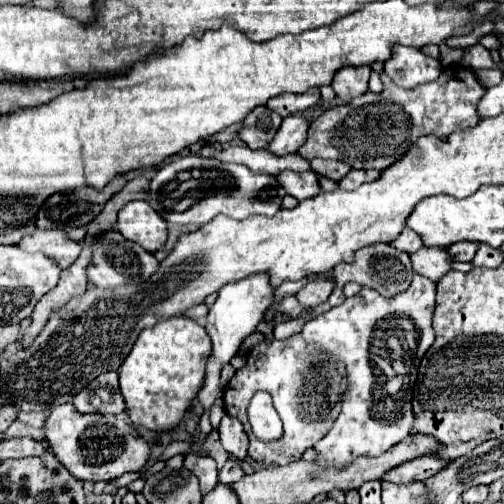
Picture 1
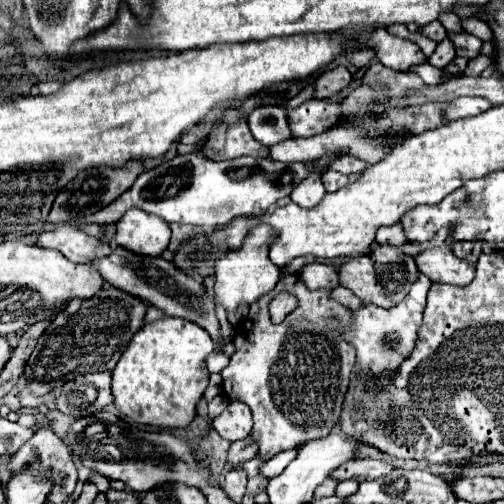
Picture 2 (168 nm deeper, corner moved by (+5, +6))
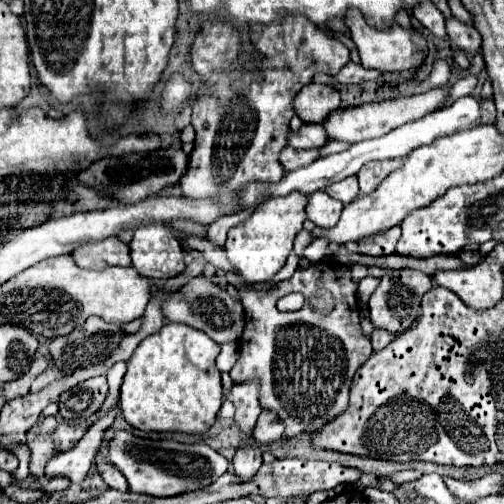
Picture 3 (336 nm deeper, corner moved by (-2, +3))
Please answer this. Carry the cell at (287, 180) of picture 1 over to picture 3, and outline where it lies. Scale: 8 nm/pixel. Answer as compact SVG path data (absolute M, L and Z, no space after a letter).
M315 191L307 197L307 217L317 225L317 227L333 227L341 215L343 203L337 199L331 199L325 191Z

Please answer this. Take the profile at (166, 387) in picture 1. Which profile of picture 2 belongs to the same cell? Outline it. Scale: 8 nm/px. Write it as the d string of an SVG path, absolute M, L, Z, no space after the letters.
M160 318L142 326L112 372L116 408L138 424L158 428L186 428L196 418L196 404L208 386L206 356L214 342L198 324L184 318Z

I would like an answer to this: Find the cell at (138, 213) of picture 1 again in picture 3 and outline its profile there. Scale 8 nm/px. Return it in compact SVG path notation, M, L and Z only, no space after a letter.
M163 223L137 227L133 231L129 249L133 267L143 277L167 279L185 269L179 239Z

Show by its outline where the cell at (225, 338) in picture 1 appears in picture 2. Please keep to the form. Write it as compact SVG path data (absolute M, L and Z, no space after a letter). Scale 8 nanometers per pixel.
M258 224L258 226L248 230L248 236L244 238L240 248L230 250L220 260L216 260L214 294L216 294L216 300L220 300L228 312L236 310L240 302L252 304L260 296L268 294L276 286L276 282L280 280L278 278L280 268L276 268L276 264L272 264L272 260L268 258L268 248L270 248L274 238L276 238L276 230L272 226Z

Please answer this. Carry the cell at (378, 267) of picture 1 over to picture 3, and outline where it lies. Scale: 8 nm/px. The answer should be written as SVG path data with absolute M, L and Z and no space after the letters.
M399 269L393 275L387 273L381 277L379 287L373 291L369 299L369 311L371 311L371 321L379 329L387 331L405 331L417 317L421 297L433 287L433 281L429 275L415 271L415 269Z

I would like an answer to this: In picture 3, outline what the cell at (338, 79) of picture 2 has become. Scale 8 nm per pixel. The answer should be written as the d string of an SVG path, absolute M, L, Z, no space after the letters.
M305 85L295 97L295 113L305 123L321 123L341 105L341 91L331 85Z

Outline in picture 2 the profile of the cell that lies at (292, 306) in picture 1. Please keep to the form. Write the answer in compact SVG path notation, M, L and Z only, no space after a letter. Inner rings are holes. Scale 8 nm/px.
M288 274L284 276L276 288L260 300L250 304L250 314L244 320L244 324L236 330L234 334L234 346L236 352L230 358L230 364L222 370L222 392L228 400L240 400L250 406L252 416L254 416L254 428L252 428L252 438L260 444L258 456L262 460L268 460L276 456L280 450L290 450L296 444L328 436L330 430L336 426L344 402L344 394L348 390L350 374L356 364L356 350L350 342L340 338L338 328L330 328L326 322L330 318L338 318L342 328L346 328L352 322L352 312L344 308L342 304L334 302L330 298L330 290L308 290L306 284L302 282L300 274ZM278 292L290 292L296 294L300 300L300 306L286 316L282 324L272 324L268 316L268 304L272 300L272 294Z

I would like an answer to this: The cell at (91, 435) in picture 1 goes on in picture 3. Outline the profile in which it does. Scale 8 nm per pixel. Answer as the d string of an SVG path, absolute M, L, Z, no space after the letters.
M115 431L109 441L109 461L125 475L129 489L153 497L173 497L211 485L227 471L227 459L207 443L179 443L171 439L141 439L129 431Z

